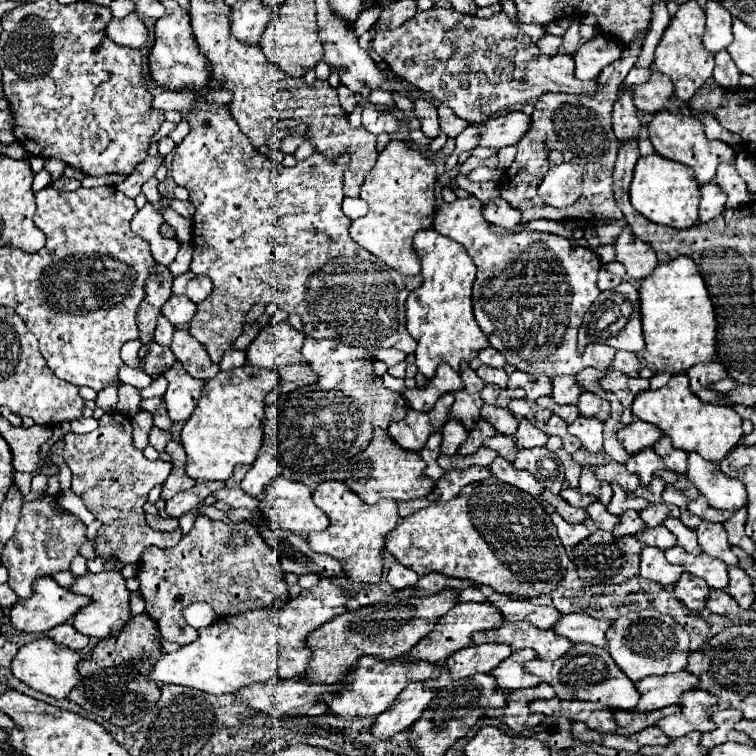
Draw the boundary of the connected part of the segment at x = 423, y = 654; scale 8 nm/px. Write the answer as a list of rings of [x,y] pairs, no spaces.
[[[457,603],[445,617],[441,617],[435,623],[435,629],[423,637],[409,653],[407,659],[423,659],[429,663],[441,663],[445,661],[449,655],[453,655],[453,651],[459,651],[461,647],[469,647],[473,641],[473,633],[483,631],[483,629],[493,629],[493,627],[501,627],[505,623],[501,611],[497,611],[493,605],[489,603]]]

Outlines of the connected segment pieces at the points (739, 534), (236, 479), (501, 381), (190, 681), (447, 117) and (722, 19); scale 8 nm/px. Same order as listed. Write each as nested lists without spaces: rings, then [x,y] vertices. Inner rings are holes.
[[[741,507],[737,509],[729,521],[725,521],[725,529],[729,533],[729,543],[731,545],[741,545],[743,539],[745,539],[745,515],[747,515],[747,509]]]
[[[237,465],[233,477],[225,481],[225,487],[213,493],[215,499],[227,503],[231,509],[245,507],[245,509],[249,509],[249,511],[255,511],[257,505],[259,505],[259,501],[257,501],[255,497],[251,497],[251,495],[245,495],[245,493],[241,491],[241,487],[239,487],[239,483],[241,483],[241,479],[245,477],[247,471],[249,471],[249,465]]]
[[[481,365],[477,369],[477,375],[485,381],[485,383],[493,383],[493,385],[499,385],[499,387],[507,387],[507,373],[505,369],[495,369],[495,367],[485,367]]]
[[[323,577],[313,589],[301,591],[299,597],[289,599],[283,609],[251,609],[233,617],[219,617],[211,625],[199,629],[197,641],[175,653],[161,655],[149,679],[221,695],[235,693],[249,683],[271,681],[275,675],[281,679],[301,677],[313,657],[313,651],[307,647],[307,637],[323,623],[343,615],[347,611],[345,601],[345,593],[333,587],[331,579]]]
[[[437,101],[435,106],[438,110],[441,131],[449,138],[456,138],[467,127],[467,121],[463,121],[463,125],[461,125],[461,119],[457,115],[453,115],[451,108],[440,101]]]
[[[709,3],[705,13],[707,13],[707,27],[703,35],[703,45],[707,51],[717,53],[733,41],[733,33],[731,33],[733,17],[719,3]]]

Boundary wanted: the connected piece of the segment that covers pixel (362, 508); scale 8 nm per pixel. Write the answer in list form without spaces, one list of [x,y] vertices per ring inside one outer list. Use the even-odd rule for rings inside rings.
[[[341,481],[319,483],[319,487],[313,491],[313,501],[323,513],[327,513],[331,525],[321,533],[309,535],[307,539],[309,547],[317,553],[331,555],[333,559],[345,563],[343,571],[349,579],[357,583],[379,583],[383,573],[383,547],[385,547],[383,537],[399,521],[397,501],[379,499],[375,505],[365,505],[365,501],[359,499]]]

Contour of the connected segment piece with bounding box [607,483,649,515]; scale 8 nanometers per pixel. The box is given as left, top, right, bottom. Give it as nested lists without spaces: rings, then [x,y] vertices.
[[[611,483],[611,487],[613,487],[613,499],[609,501],[607,509],[609,509],[611,513],[615,513],[615,515],[621,515],[621,513],[627,511],[627,509],[641,511],[641,509],[645,509],[645,507],[649,505],[649,503],[647,503],[645,499],[641,499],[641,497],[629,497],[619,483]]]

